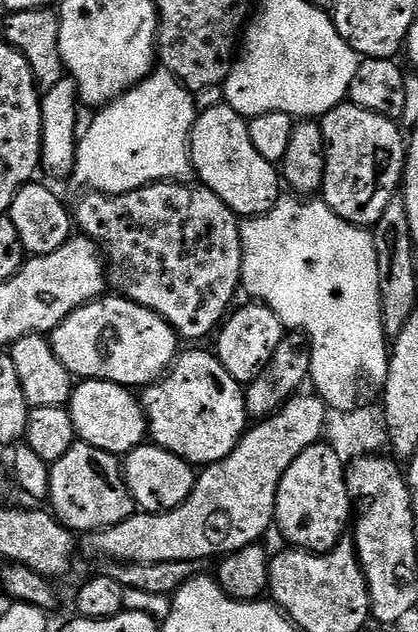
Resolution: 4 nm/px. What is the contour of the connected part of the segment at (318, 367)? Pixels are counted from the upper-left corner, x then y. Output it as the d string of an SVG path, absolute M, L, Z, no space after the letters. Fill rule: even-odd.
M284 194L263 215L247 217L239 224L243 250L242 290L264 307L273 309L284 328L301 331L311 342L311 373L309 383L333 411L354 411L360 406L367 383L382 388L387 379L389 340L381 321L381 289L377 273L377 249L370 230L354 227L349 221L337 217L333 209L319 197L300 197ZM347 331L367 331L367 339L347 339Z

